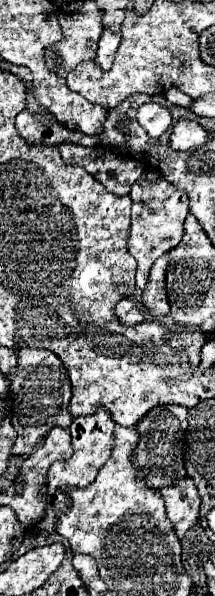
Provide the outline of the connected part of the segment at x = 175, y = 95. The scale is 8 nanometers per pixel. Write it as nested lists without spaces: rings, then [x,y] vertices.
[[[172,88],[170,92],[166,92],[166,100],[170,100],[172,104],[178,104],[178,106],[192,106],[192,98],[190,96],[186,96],[184,92],[180,92],[180,90],[176,90],[176,88]]]

